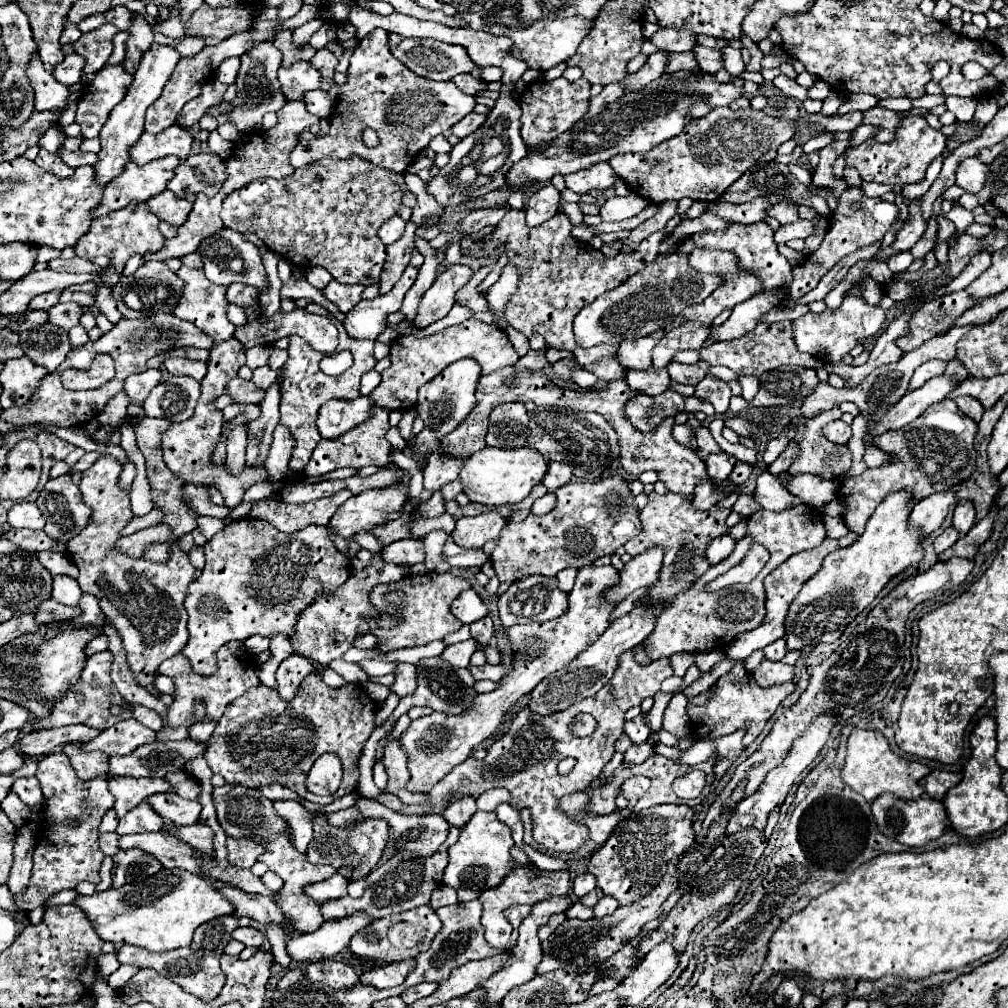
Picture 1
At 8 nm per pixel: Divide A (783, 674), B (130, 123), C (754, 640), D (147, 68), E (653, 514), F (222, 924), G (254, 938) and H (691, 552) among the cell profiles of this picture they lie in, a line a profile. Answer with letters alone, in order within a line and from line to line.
A
B D
C
E H
F
G

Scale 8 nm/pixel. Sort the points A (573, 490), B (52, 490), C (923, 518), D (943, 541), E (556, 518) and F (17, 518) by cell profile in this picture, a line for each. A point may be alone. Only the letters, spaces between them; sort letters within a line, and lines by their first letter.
A E
B
C
D
F

